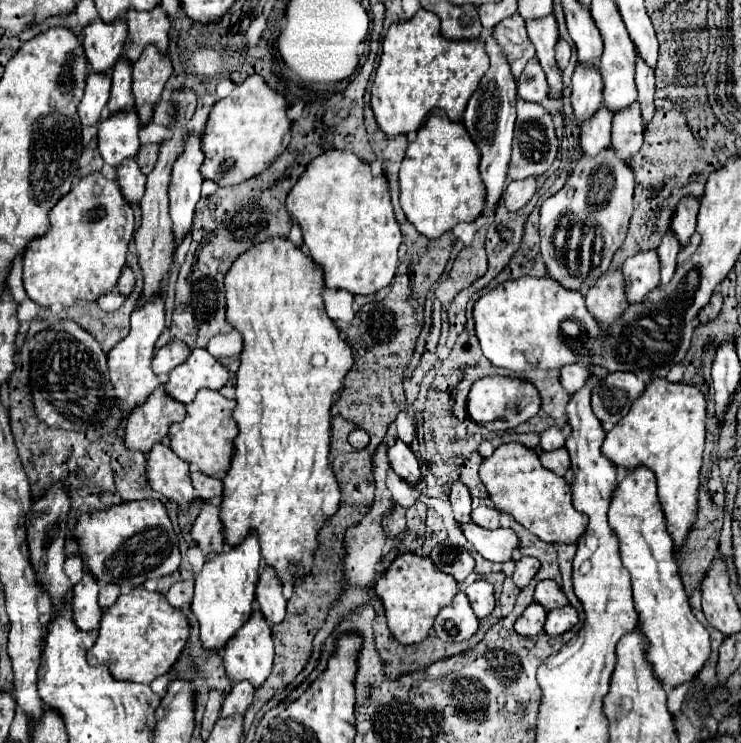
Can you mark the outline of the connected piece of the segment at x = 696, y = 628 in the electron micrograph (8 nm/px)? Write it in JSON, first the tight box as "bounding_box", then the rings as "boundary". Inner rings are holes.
{"bounding_box":[608,468,710,688],"boundary":[[[638,468],[626,474],[614,492],[608,520],[618,534],[622,562],[632,574],[634,606],[640,616],[640,630],[648,640],[646,660],[652,666],[654,676],[658,682],[670,684],[672,688],[692,682],[710,656],[710,636],[688,604],[678,566],[672,558],[672,538],[666,532],[666,520],[650,470]]]}

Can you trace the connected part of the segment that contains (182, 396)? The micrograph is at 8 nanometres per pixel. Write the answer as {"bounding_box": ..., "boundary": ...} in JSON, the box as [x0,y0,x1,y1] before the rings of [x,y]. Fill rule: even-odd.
{"bounding_box":[166,350,228,404],"boundary":[[[192,350],[188,360],[174,368],[168,374],[166,380],[166,392],[170,398],[188,404],[190,400],[194,400],[196,392],[200,388],[208,388],[208,390],[220,390],[226,382],[228,382],[228,372],[226,368],[210,356],[208,350]]]}

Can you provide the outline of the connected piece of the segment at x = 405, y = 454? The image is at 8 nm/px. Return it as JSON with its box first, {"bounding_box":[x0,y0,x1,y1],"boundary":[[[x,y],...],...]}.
{"bounding_box":[388,440,422,486],"boundary":[[[398,440],[394,446],[388,448],[388,458],[390,458],[392,470],[394,470],[402,480],[406,480],[408,484],[414,486],[414,484],[422,478],[416,456],[412,454],[410,446],[406,446],[402,440]]]}

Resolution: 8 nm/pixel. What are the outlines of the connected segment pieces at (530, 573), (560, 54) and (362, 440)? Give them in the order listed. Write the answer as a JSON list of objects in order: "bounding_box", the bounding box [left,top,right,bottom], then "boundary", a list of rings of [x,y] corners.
[{"bounding_box":[512,556,540,588],"boundary":[[[524,556],[524,558],[520,558],[520,560],[516,562],[516,570],[514,570],[512,580],[514,580],[514,584],[516,584],[518,588],[524,588],[524,586],[536,576],[538,570],[540,570],[540,560],[538,560],[538,558]]]},{"bounding_box":[556,38,570,70],"boundary":[[[560,38],[558,40],[558,46],[556,46],[556,62],[558,62],[558,68],[564,70],[568,66],[568,60],[570,60],[570,44]]]},{"bounding_box":[348,428,368,450],"boundary":[[[356,428],[356,430],[354,430],[350,436],[348,436],[348,442],[352,444],[352,448],[362,450],[362,448],[366,448],[366,446],[368,446],[368,434],[366,434],[364,430]]]}]

